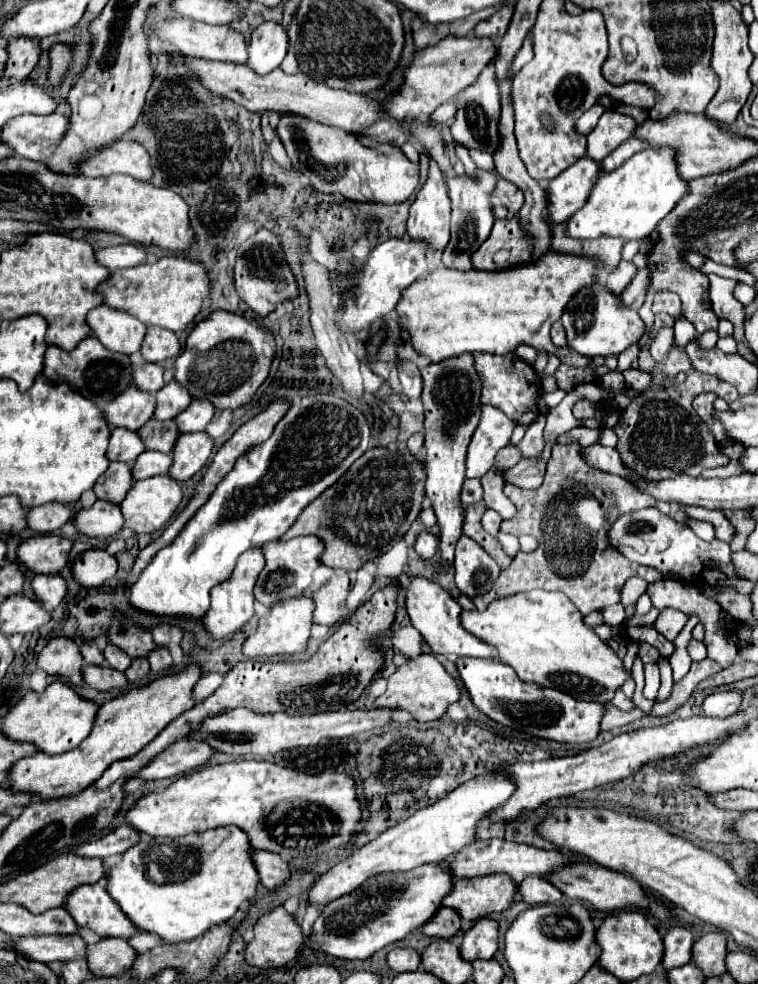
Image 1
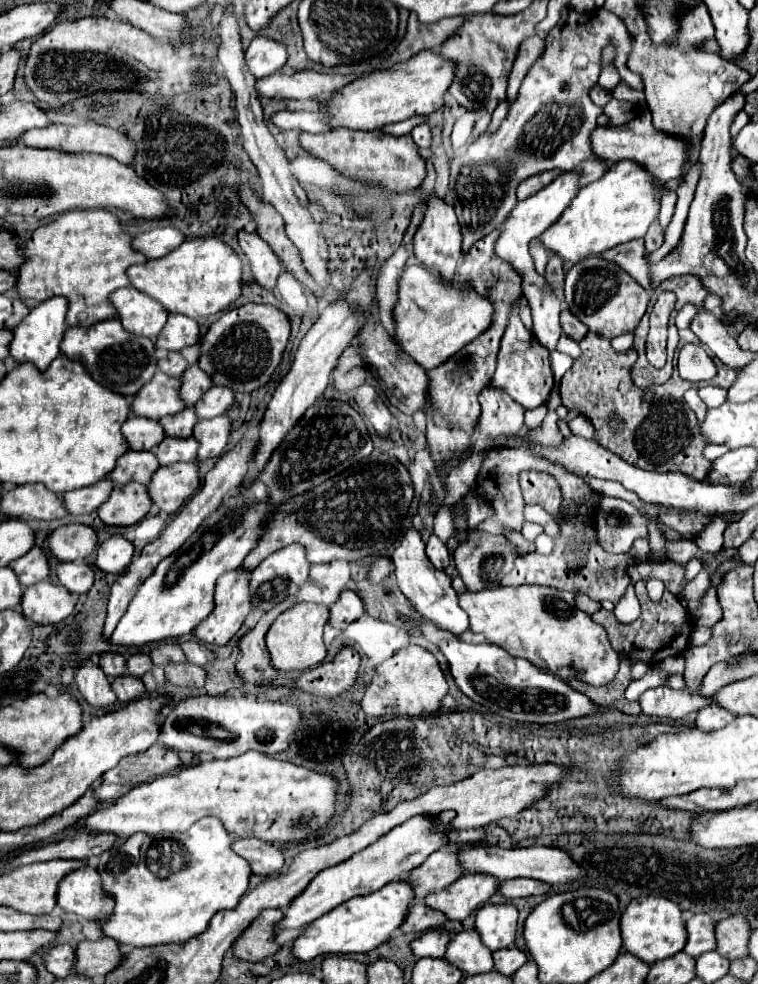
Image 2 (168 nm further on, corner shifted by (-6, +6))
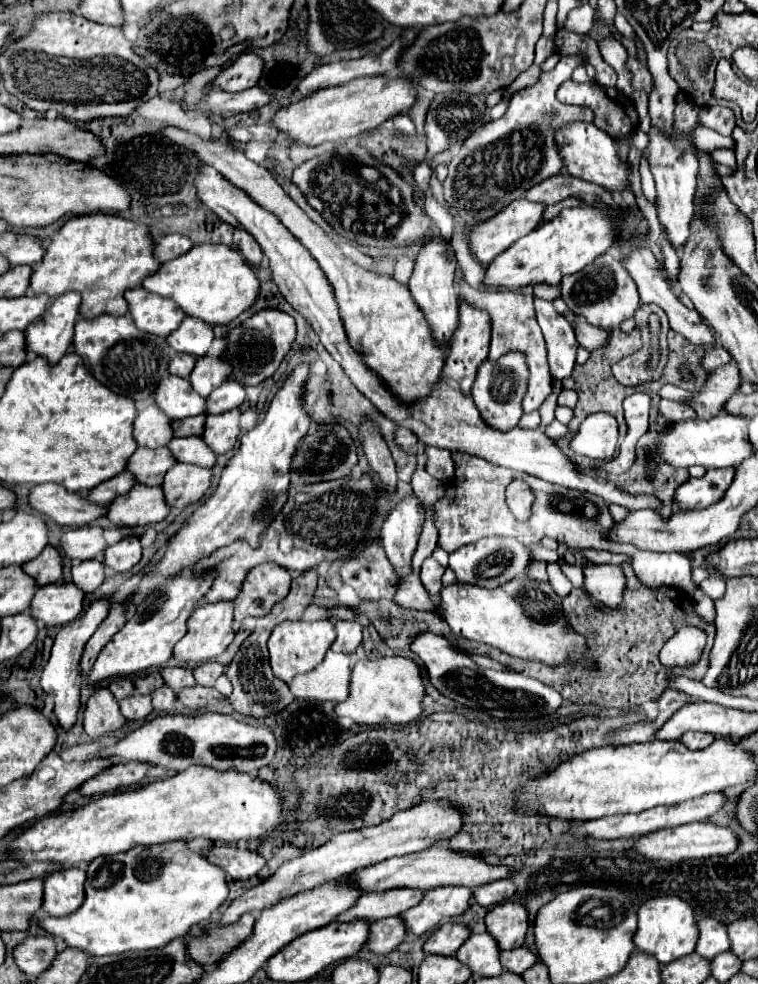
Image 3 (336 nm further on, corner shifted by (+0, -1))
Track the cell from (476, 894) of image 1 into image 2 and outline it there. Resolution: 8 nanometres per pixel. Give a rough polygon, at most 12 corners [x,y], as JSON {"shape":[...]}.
{"shape":[[464,873],[430,893],[428,907],[466,919],[498,893],[500,881]]}

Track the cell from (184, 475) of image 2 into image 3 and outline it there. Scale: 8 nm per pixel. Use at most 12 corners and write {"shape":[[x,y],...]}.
{"shape":[[178,462],[162,484],[172,508],[208,492],[212,470]]}

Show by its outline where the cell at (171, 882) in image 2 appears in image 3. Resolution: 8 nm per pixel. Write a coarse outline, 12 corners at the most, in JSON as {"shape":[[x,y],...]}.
{"shape":[[186,842],[90,862],[82,906],[38,926],[90,956],[208,922],[226,874]]}

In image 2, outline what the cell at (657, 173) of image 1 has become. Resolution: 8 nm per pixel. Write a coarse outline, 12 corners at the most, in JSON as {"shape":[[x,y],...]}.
{"shape":[[636,161],[610,165],[540,239],[576,263],[640,239],[666,191]]}

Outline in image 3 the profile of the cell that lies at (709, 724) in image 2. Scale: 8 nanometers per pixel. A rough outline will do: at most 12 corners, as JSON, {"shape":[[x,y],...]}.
{"shape":[[686,732],[680,738],[690,750],[706,748],[714,742],[712,734]]}

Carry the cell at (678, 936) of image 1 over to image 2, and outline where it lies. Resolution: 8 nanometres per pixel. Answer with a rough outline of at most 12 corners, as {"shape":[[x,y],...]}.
{"shape":[[700,913],[686,921],[684,953],[700,957],[716,947],[714,921]]}

